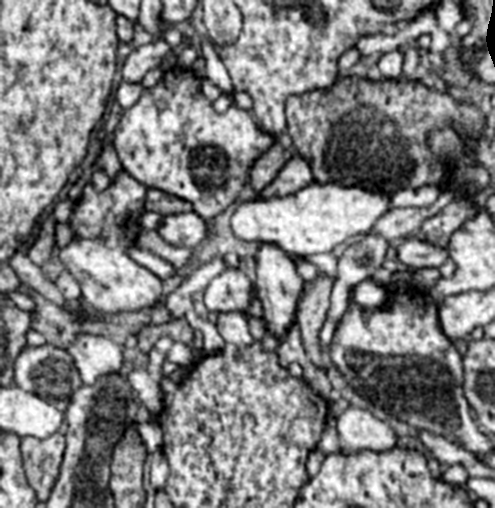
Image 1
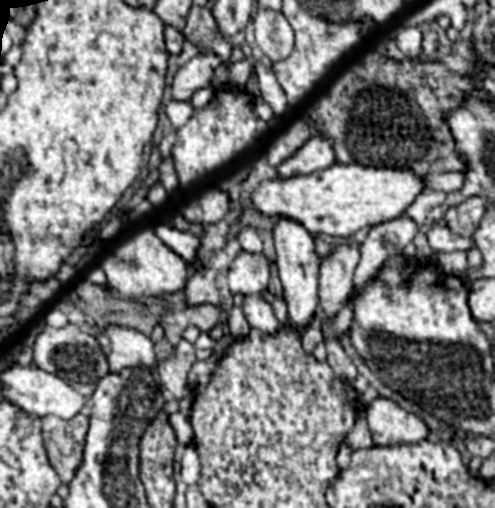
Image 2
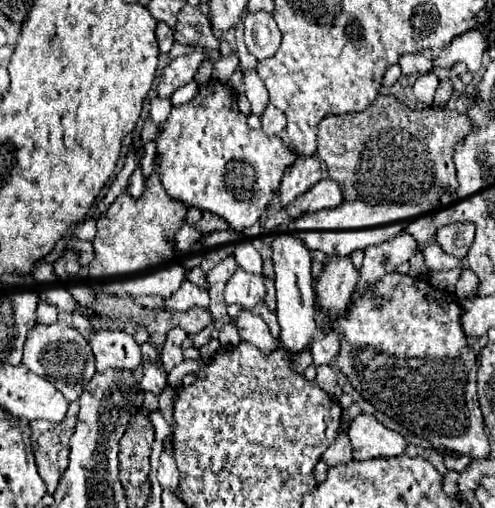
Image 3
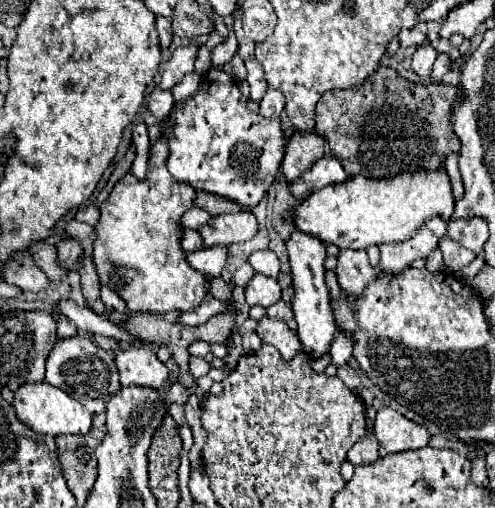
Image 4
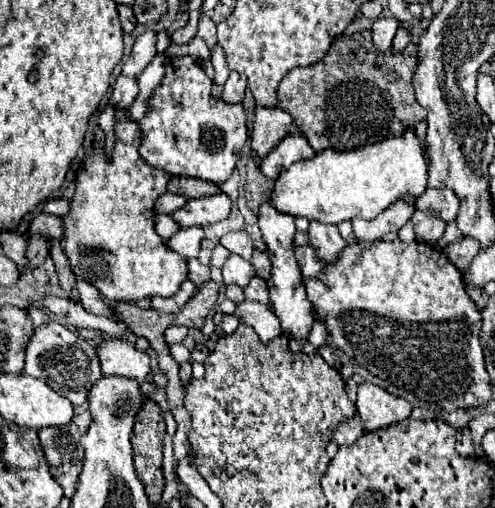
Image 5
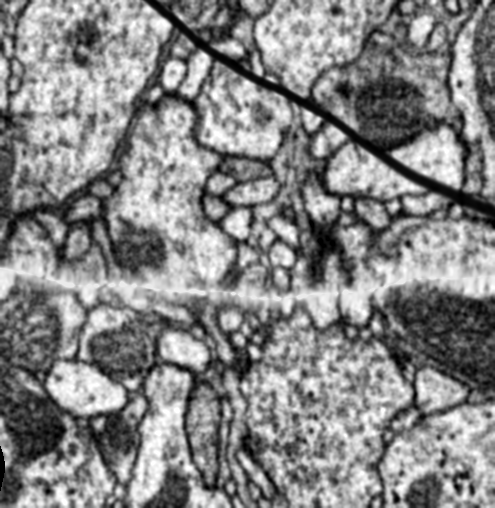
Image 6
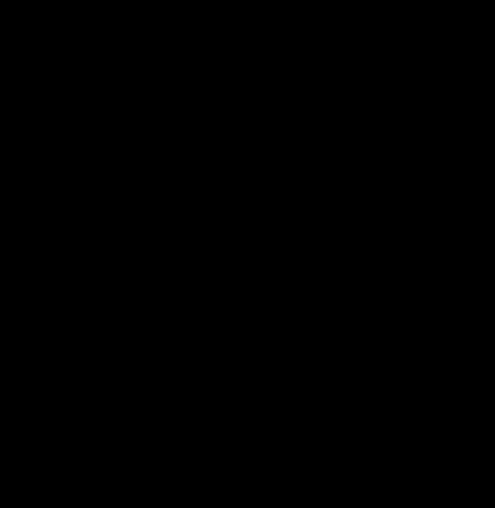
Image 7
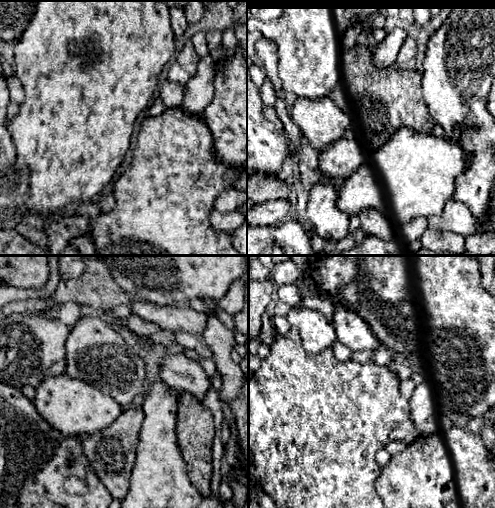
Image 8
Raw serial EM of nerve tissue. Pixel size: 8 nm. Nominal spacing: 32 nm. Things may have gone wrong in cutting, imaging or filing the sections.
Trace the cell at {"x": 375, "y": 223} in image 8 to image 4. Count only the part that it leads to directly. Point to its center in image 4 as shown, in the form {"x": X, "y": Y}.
{"x": 354, "y": 272}

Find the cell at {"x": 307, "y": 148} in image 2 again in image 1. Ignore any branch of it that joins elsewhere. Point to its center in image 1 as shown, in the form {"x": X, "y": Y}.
{"x": 296, "y": 175}

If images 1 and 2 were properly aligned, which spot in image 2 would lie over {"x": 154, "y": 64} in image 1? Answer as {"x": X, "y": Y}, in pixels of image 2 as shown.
{"x": 205, "y": 77}

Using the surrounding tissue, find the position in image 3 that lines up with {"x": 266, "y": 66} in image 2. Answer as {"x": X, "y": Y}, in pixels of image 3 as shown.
{"x": 252, "y": 64}

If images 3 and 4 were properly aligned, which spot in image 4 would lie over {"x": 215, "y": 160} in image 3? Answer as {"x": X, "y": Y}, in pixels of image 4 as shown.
{"x": 219, "y": 145}

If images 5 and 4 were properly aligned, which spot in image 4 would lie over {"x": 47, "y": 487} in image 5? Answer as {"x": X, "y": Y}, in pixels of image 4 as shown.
{"x": 60, "y": 496}

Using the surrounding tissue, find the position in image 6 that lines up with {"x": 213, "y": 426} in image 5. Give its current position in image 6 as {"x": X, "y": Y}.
{"x": 269, "y": 410}

